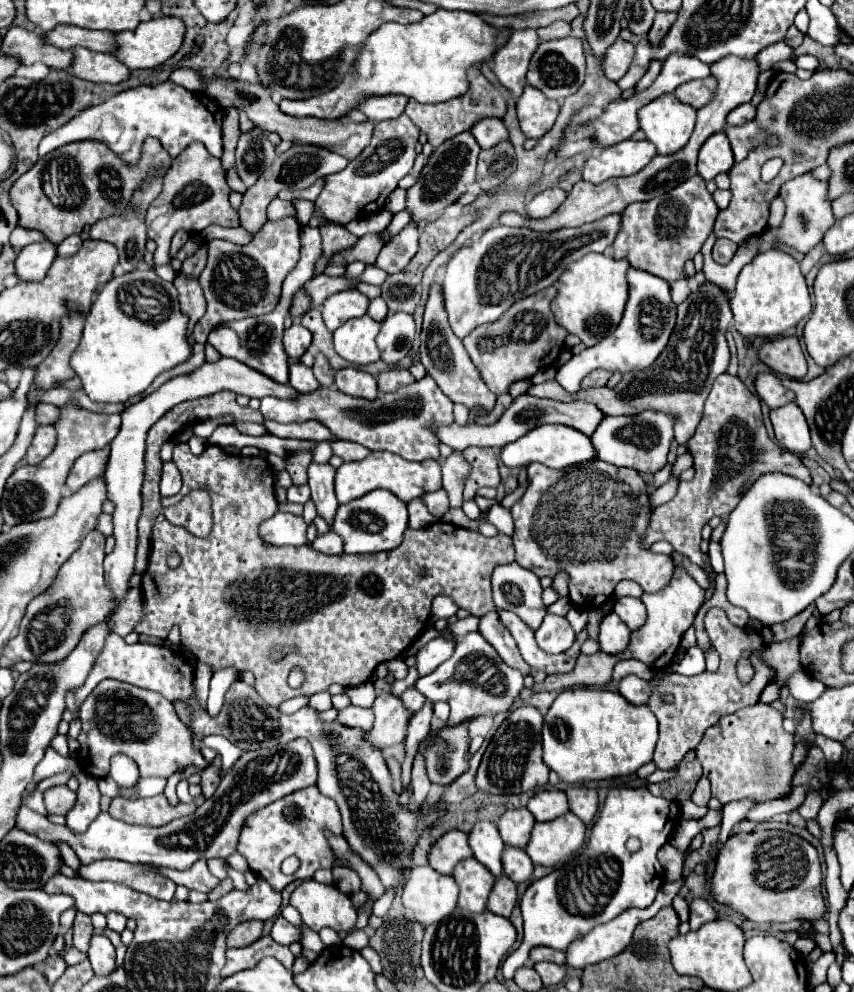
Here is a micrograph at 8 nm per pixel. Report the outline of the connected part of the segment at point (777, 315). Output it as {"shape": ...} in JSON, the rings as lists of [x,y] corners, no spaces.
{"shape":[[[779,248],[759,252],[747,266],[743,266],[729,304],[735,328],[743,336],[761,338],[783,334],[811,312],[811,298],[805,284],[805,276],[799,270],[799,262]]]}

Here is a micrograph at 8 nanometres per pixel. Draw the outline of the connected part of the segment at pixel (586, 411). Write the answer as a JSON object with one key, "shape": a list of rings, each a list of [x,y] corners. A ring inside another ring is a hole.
{"shape":[[[523,394],[523,396],[515,398],[515,402],[505,410],[505,414],[493,426],[481,426],[481,424],[473,424],[473,422],[469,422],[467,426],[451,424],[445,428],[437,428],[437,436],[441,442],[445,442],[447,446],[451,446],[453,450],[459,450],[459,452],[469,448],[469,446],[503,448],[503,446],[515,442],[517,438],[525,436],[529,430],[533,430],[535,426],[541,426],[541,424],[565,424],[565,426],[571,426],[571,428],[591,436],[603,418],[605,418],[605,414],[591,402],[583,402],[583,400],[557,402],[557,400],[543,400],[543,398],[533,398],[529,394]]]}

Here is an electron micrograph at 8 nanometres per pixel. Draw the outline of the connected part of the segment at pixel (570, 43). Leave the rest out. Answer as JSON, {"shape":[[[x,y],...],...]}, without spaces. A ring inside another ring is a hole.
{"shape":[[[573,36],[541,42],[537,52],[531,58],[531,66],[527,72],[527,82],[531,86],[539,88],[545,96],[559,102],[575,94],[583,84],[583,78],[585,78],[585,50],[583,50],[583,42]]]}

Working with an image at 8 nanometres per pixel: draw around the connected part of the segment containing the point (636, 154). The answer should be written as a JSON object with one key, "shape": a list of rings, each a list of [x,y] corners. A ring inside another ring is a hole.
{"shape":[[[623,140],[615,146],[601,150],[585,160],[583,180],[601,184],[615,176],[631,176],[643,170],[655,156],[655,146],[649,140]]]}

